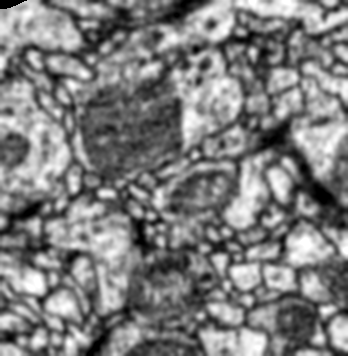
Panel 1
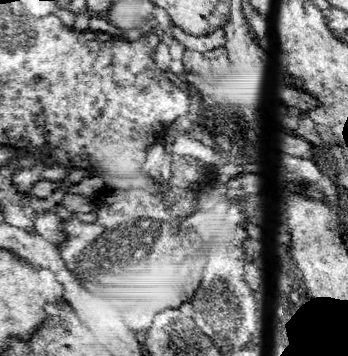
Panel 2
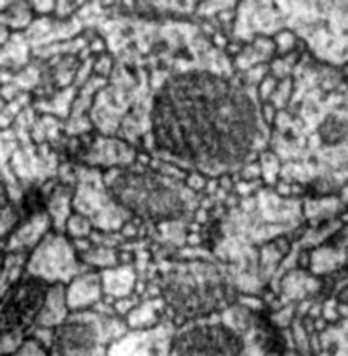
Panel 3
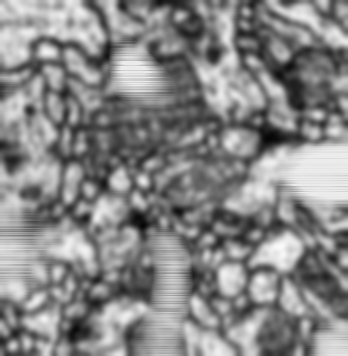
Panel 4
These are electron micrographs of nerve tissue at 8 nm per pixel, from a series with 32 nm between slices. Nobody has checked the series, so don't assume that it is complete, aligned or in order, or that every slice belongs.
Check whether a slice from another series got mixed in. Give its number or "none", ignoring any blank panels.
2

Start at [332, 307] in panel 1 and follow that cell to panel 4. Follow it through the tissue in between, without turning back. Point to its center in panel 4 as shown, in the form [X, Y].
[307, 326]

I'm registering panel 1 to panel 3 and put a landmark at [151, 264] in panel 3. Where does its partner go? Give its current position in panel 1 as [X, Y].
[209, 267]

